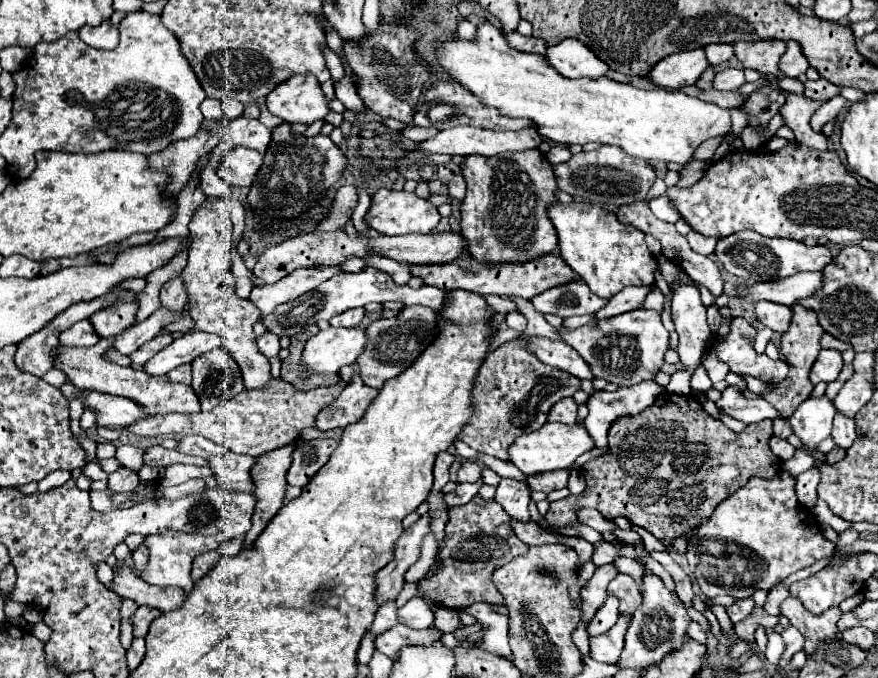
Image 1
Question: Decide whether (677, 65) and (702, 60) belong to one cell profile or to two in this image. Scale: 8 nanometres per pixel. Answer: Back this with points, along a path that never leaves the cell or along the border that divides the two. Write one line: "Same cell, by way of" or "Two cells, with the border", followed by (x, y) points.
Same cell, by way of (689, 62)

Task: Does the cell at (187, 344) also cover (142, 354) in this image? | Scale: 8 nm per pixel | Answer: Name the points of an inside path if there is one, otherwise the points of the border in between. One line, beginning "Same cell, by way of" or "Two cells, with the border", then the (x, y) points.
Two cells, with the border (144, 365), (156, 353), (171, 345), (175, 338)

